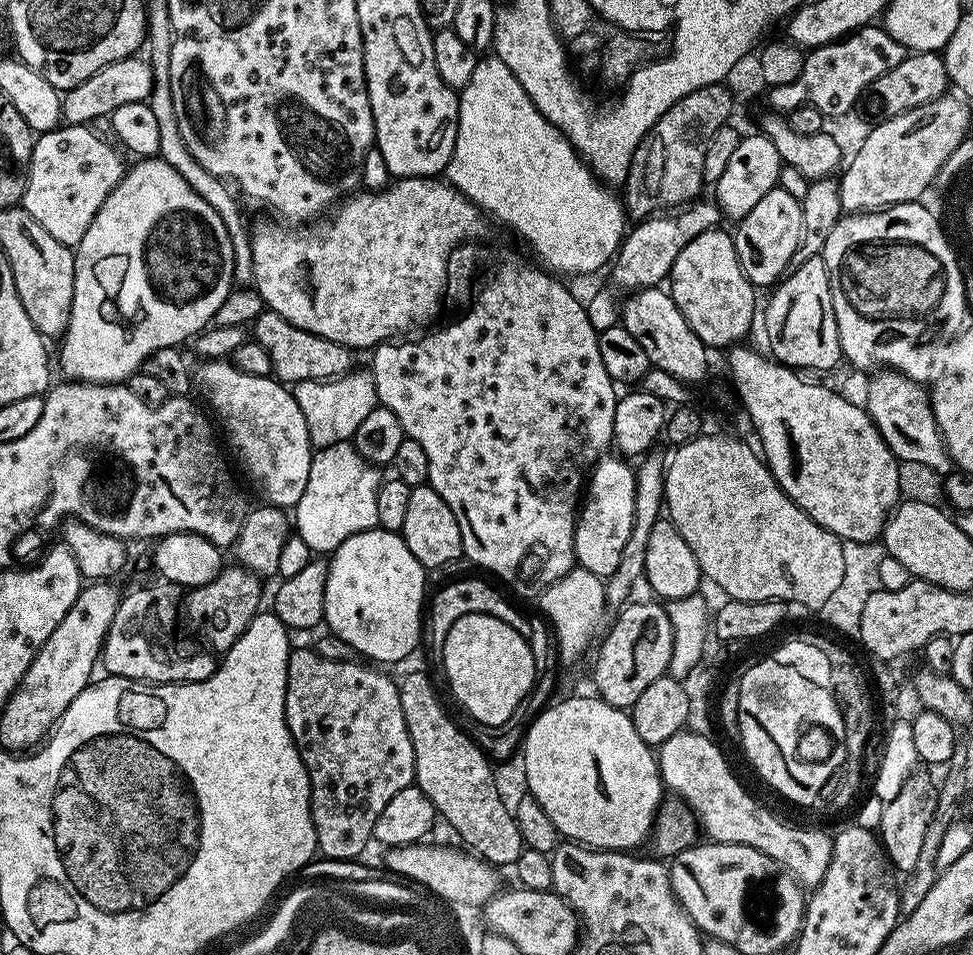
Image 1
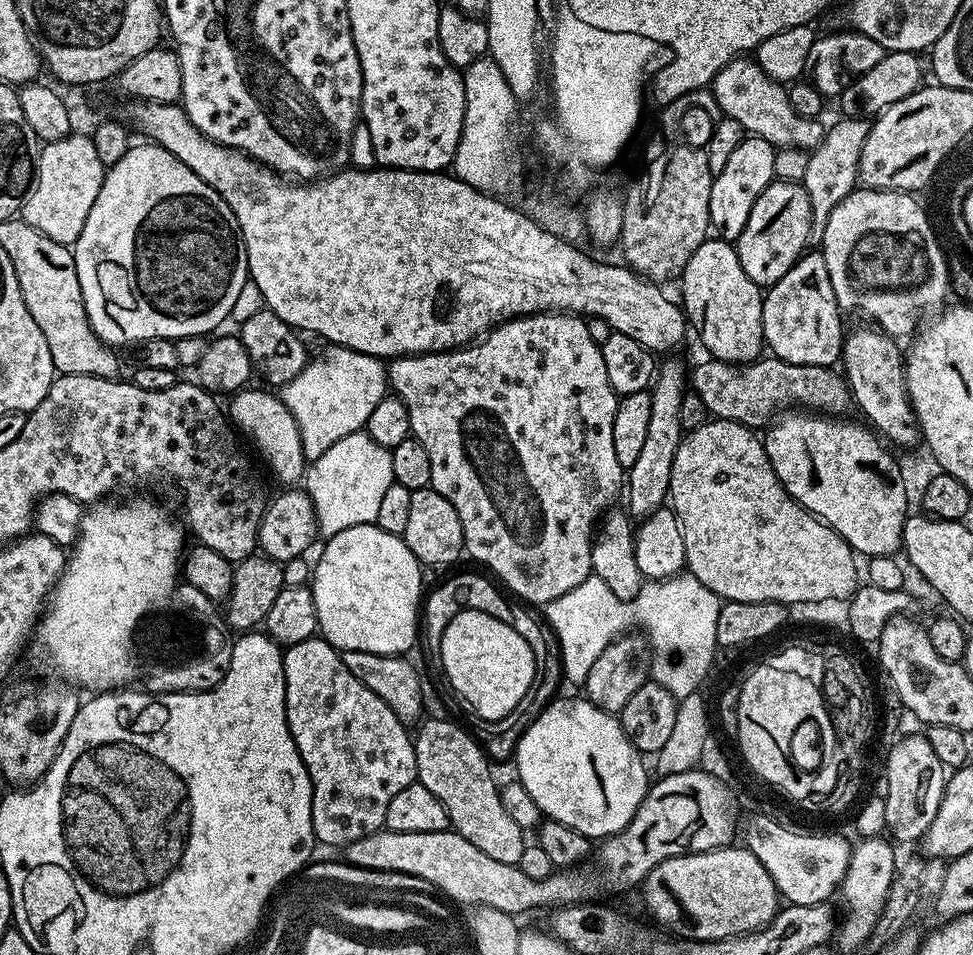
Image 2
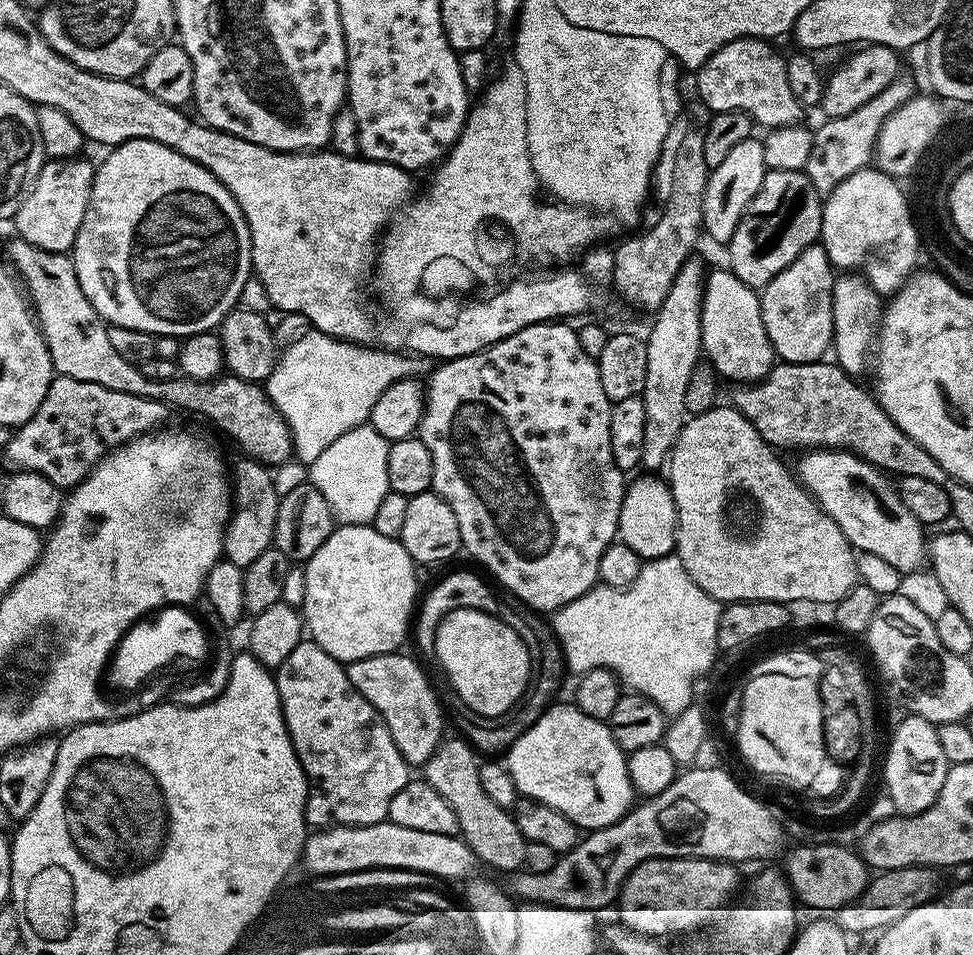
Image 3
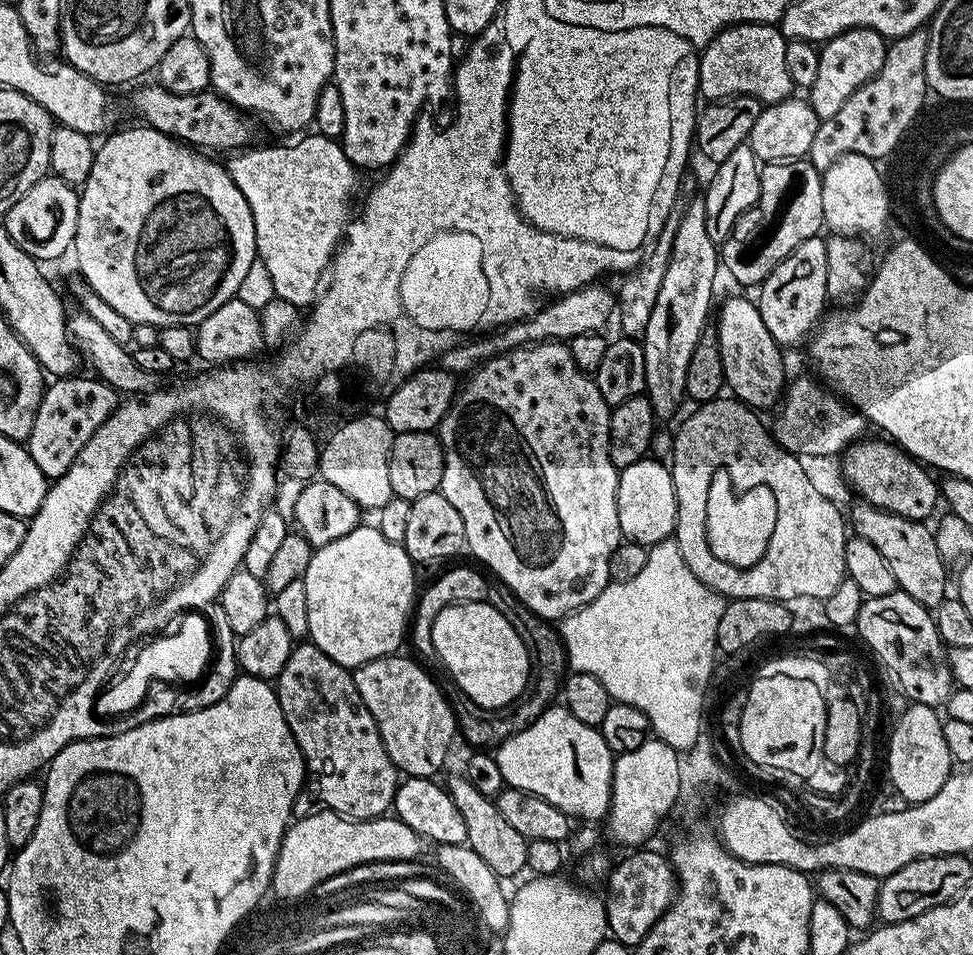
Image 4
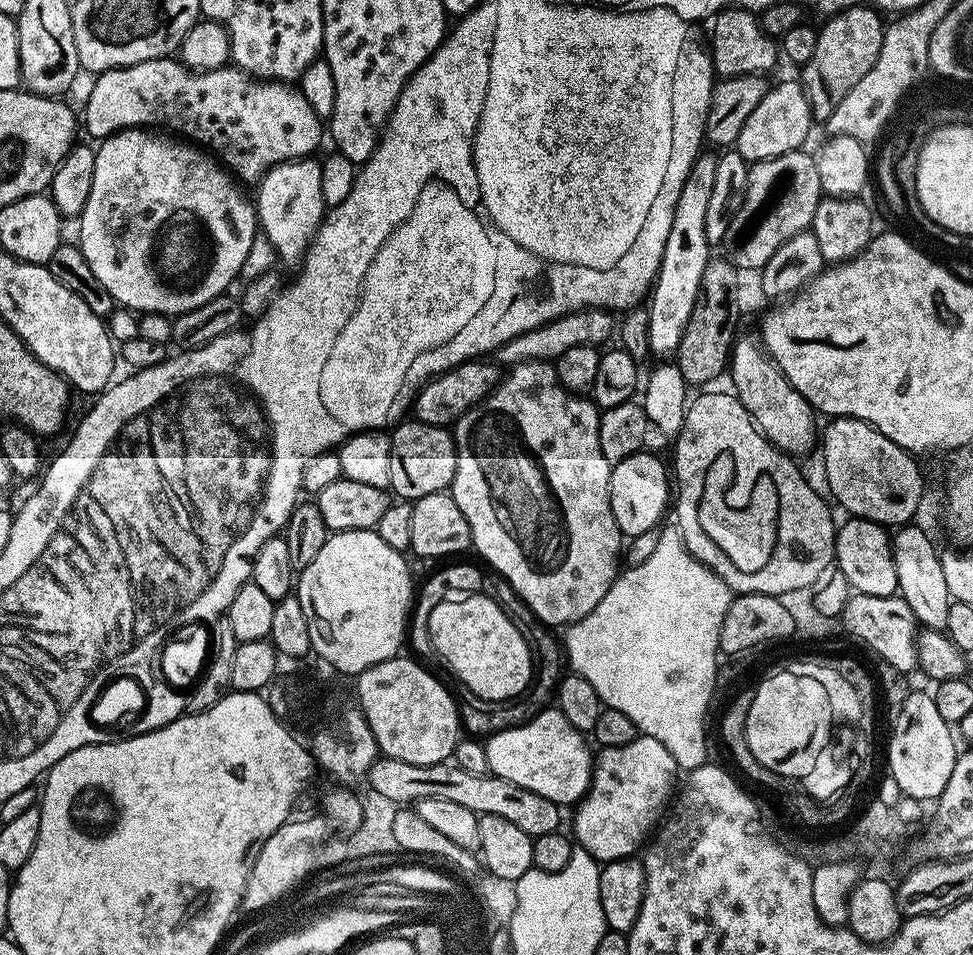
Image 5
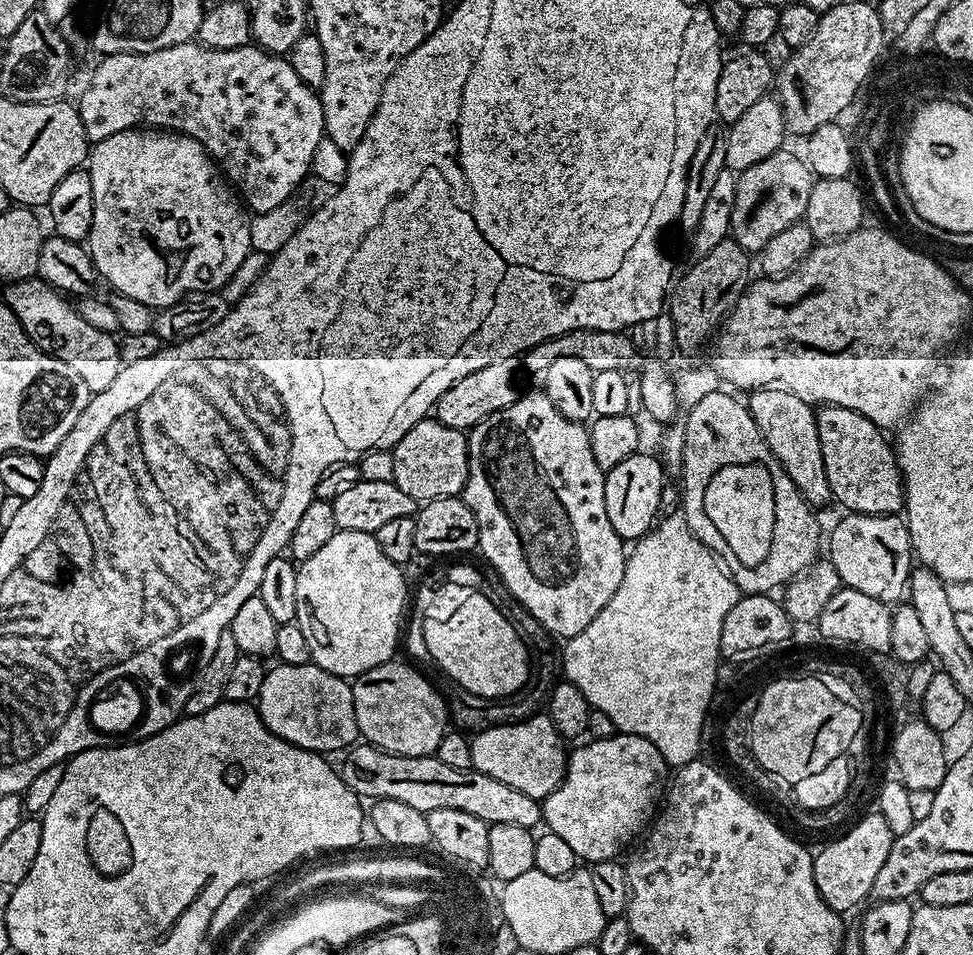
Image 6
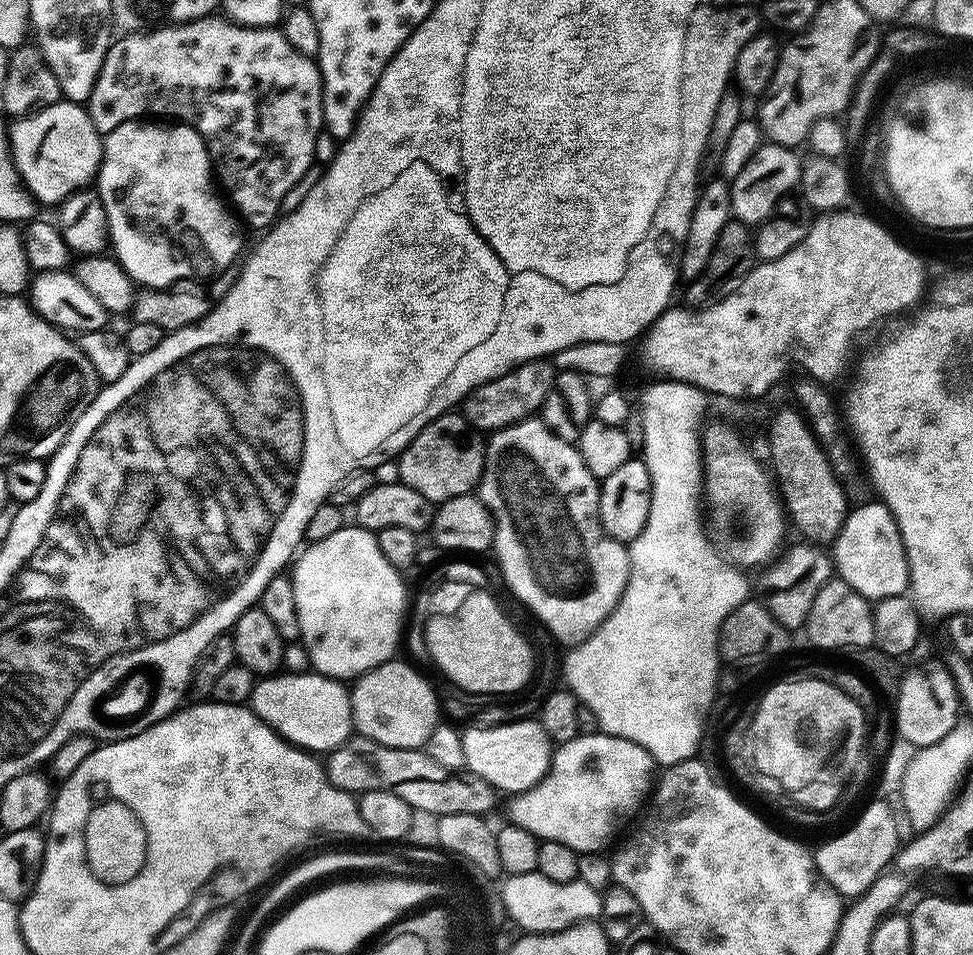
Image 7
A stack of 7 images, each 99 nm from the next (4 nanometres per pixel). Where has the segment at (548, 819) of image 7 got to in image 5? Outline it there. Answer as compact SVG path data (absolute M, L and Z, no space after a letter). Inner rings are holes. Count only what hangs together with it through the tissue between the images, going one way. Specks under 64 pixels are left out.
M637 735L636 740L626 742L626 746L600 748L594 760L592 784L574 808L575 843L598 862L635 857L661 823L677 787L676 775L674 758L658 738Z

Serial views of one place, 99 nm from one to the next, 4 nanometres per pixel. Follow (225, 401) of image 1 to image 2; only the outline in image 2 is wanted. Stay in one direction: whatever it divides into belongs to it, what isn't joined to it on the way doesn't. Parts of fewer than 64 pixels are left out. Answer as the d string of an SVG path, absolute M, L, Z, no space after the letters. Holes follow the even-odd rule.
M254 388L241 389L231 397L228 414L233 425L250 436L261 456L272 468L275 476L286 486L299 483L305 475L306 461L301 444L301 432L283 399Z

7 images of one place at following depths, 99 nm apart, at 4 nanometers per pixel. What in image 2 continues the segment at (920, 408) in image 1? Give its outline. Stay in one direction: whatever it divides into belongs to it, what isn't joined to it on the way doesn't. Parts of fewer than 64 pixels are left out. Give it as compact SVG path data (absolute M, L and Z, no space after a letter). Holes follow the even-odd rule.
M875 326L856 328L844 337L842 353L843 375L848 381L851 399L860 407L863 419L885 441L897 440L905 449L915 449L921 443L920 423L908 401L908 378L904 375L904 356L897 341Z

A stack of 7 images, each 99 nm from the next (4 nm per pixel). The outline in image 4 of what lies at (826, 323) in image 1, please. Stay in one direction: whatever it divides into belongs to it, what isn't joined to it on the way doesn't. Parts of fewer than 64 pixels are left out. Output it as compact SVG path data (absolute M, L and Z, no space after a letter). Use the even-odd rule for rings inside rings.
M823 235L806 238L799 246L794 246L774 270L759 285L760 300L758 307L762 314L762 322L766 322L766 330L776 340L777 344L803 345L816 331L829 303L826 290L826 240Z

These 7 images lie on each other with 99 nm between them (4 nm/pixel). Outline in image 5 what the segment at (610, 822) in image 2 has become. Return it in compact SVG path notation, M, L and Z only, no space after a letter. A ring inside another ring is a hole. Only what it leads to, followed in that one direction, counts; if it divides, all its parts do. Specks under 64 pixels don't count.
M549 706L525 724L519 724L516 728L502 730L498 734L487 737L484 749L491 775L506 778L506 782L514 782L514 786L526 786L526 790L534 790L534 794L542 794L542 798L550 798L558 805L572 806L584 799L584 795L588 793L588 788L592 784L594 752L588 749L587 743L589 744L589 741L585 733L577 730L560 713L559 707Z

